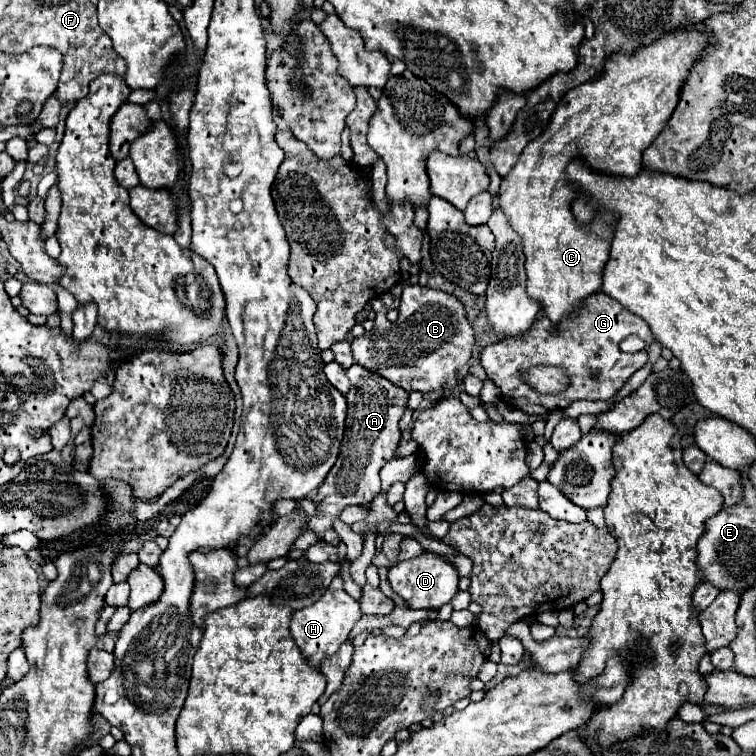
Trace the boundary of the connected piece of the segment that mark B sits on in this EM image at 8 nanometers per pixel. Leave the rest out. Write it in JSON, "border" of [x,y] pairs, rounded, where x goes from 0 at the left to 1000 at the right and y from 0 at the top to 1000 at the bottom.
{"border":[[[533,369],[530,396],[544,401],[533,401],[533,409],[528,406],[528,422],[522,427],[512,425],[509,414],[501,414],[496,419],[496,433],[480,446],[472,446],[464,451],[470,480],[509,499],[520,509],[528,509],[538,520],[544,517],[570,520],[575,515],[602,515],[607,509],[607,488],[623,478],[623,467],[628,459],[628,438],[618,422],[615,403],[604,393],[589,385],[544,377],[538,369]]]}

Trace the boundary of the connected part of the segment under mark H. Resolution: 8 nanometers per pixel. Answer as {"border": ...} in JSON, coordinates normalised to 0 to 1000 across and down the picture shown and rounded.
{"border":[[[446,761],[435,779],[430,782],[430,787],[422,792],[422,798],[414,798],[411,803],[396,806],[388,811],[385,824],[382,824],[382,837],[388,843],[388,848],[396,853],[401,869],[406,872],[406,877],[414,885],[425,885],[427,874],[440,869],[448,856],[459,848],[462,835],[467,832],[467,827],[478,819],[478,800],[472,792],[467,792],[456,779],[454,779],[454,766]]]}

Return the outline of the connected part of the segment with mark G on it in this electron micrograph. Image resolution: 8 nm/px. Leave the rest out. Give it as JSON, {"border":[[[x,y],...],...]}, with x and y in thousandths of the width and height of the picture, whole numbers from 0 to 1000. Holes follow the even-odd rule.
{"border":[[[792,385],[776,396],[776,406],[771,406],[771,411],[758,422],[731,427],[721,417],[713,417],[705,427],[705,438],[700,438],[694,448],[684,448],[684,454],[679,454],[679,448],[673,448],[673,454],[660,451],[642,459],[636,464],[636,483],[642,485],[644,499],[663,515],[668,533],[694,544],[697,549],[726,546],[731,541],[747,541],[763,528],[808,528],[811,520],[856,480],[853,462],[843,467],[827,467],[819,462],[819,454],[829,443],[843,443],[853,454],[866,451],[858,430],[845,417]],[[713,483],[742,485],[753,499],[753,512],[737,522],[718,522],[700,512],[689,496],[694,488]]]}

